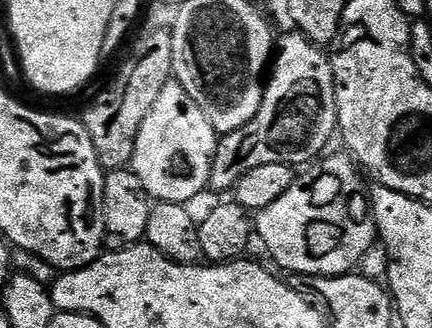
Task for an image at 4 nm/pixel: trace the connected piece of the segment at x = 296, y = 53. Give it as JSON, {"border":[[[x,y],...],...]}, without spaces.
{"border":[[[290,34],[280,43],[278,40],[273,70],[263,88],[257,117],[219,139],[209,184],[212,192],[230,192],[237,180],[245,177],[249,169],[257,169],[257,165],[310,164],[328,150],[327,142],[334,135],[336,138],[339,118],[333,65],[328,52],[316,43],[310,43],[305,35]]]}

